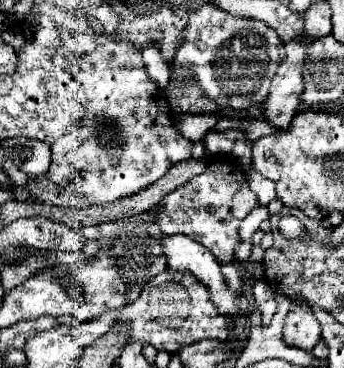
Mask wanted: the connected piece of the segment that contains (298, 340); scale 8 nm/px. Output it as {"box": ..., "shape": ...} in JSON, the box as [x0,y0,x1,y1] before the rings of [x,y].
{"box":[283,303,321,351],"shape":[[[293,303],[283,327],[283,341],[289,347],[297,347],[303,351],[313,351],[313,347],[321,339],[321,329],[317,319],[311,313],[311,307],[307,303]]]}

